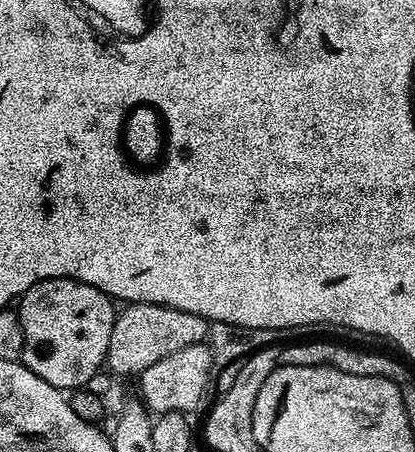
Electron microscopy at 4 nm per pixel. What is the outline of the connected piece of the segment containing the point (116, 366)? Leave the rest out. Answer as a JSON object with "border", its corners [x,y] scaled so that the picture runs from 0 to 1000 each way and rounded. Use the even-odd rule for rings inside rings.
{"border":[[[308,673],[292,679],[280,695],[275,730],[265,730],[258,821],[280,836],[335,834],[340,823],[371,810],[371,801],[390,801],[390,792],[410,792],[419,774],[439,774],[439,765],[494,759],[501,750],[501,721],[504,710],[489,699],[458,695],[448,686],[419,686],[410,677]]]}

